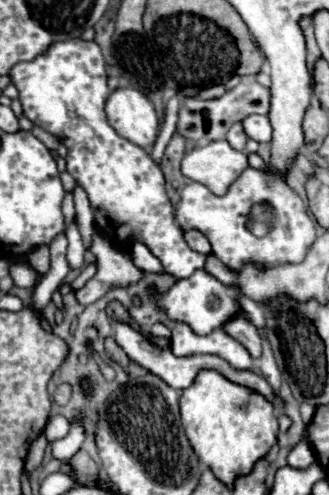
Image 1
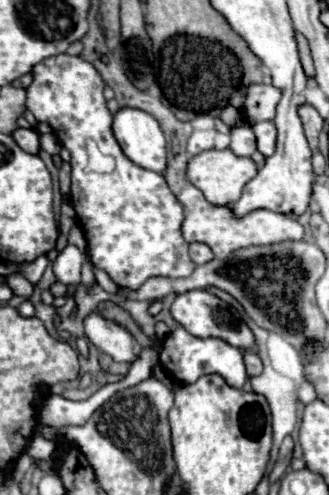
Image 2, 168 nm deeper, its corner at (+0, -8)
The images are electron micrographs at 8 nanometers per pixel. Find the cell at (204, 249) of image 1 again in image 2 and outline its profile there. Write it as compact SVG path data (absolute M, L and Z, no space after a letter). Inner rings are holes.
M192 242L190 244L190 258L196 262L196 264L204 264L204 262L210 262L214 258L214 254L210 252L210 248L206 244L200 244L200 242Z

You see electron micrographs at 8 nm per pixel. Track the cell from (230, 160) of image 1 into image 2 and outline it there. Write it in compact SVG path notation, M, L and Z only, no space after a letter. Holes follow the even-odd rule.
M206 150L188 162L186 178L190 184L194 184L206 196L208 202L212 202L216 206L230 206L240 198L244 184L248 180L252 180L252 176L256 176L256 172L258 172L258 168L252 162L252 158L240 158L240 156L232 154L232 150Z

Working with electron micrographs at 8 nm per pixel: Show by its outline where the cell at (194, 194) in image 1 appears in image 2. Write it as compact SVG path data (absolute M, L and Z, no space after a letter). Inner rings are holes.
M188 184L184 192L178 196L182 208L184 208L184 222L182 222L182 236L186 242L204 242L212 248L216 258L226 258L230 252L238 248L248 246L266 246L266 244L278 244L278 242L300 242L304 240L304 228L296 218L290 218L288 214L268 212L268 210L256 210L248 212L244 216L236 216L230 206L216 206L210 204L204 194Z

